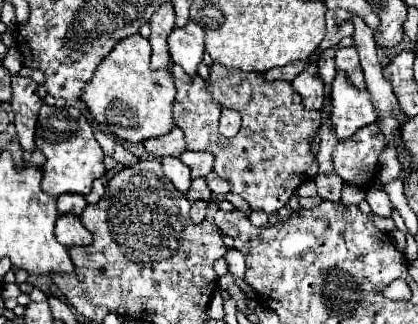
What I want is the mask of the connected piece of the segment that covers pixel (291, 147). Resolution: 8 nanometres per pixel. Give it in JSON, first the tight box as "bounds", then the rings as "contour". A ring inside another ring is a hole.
{"bounds":[172,62,322,216],"contour":[[[212,62],[212,66],[210,66],[210,80],[208,80],[208,82],[202,80],[200,76],[196,76],[196,78],[188,76],[188,74],[186,74],[180,66],[176,66],[176,64],[172,66],[172,74],[174,74],[174,82],[176,82],[176,98],[174,98],[174,110],[172,110],[172,112],[174,112],[174,122],[176,122],[176,126],[180,126],[180,128],[184,130],[188,150],[208,150],[208,152],[212,152],[212,154],[216,156],[214,172],[216,172],[218,176],[226,178],[226,180],[232,184],[232,192],[238,194],[238,196],[242,196],[242,198],[250,204],[250,210],[262,210],[262,212],[266,212],[268,216],[274,214],[274,212],[278,212],[282,206],[288,204],[288,200],[296,194],[298,186],[300,186],[306,178],[314,178],[314,176],[316,176],[318,166],[316,166],[316,160],[314,160],[314,156],[312,156],[312,146],[310,146],[310,144],[312,144],[312,140],[314,140],[314,136],[316,136],[316,132],[318,132],[318,128],[320,128],[320,124],[322,124],[322,116],[320,116],[318,110],[306,110],[304,104],[302,104],[302,98],[296,94],[296,90],[292,90],[292,86],[290,86],[288,82],[282,82],[282,80],[266,82],[264,78],[260,78],[260,74],[236,74],[236,72],[228,70],[226,66],[220,66],[218,62]],[[222,106],[226,106],[226,108],[236,110],[236,112],[242,114],[242,126],[240,126],[240,132],[238,132],[234,138],[224,138],[224,136],[218,132],[218,120],[220,120],[220,114],[222,114]]]}

